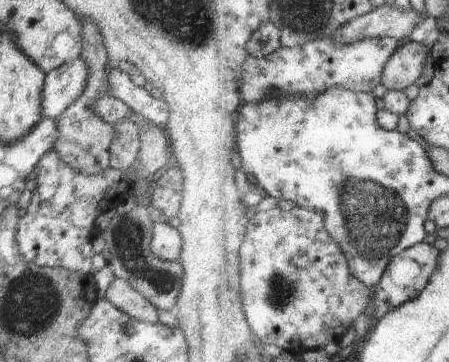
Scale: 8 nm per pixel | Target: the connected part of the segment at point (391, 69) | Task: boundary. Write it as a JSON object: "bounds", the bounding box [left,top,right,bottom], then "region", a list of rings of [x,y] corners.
{"bounds":[383,41,433,91],"region":[[[412,41],[398,47],[398,51],[383,71],[383,85],[388,91],[405,90],[415,85],[425,71],[432,50],[433,47]]]}

